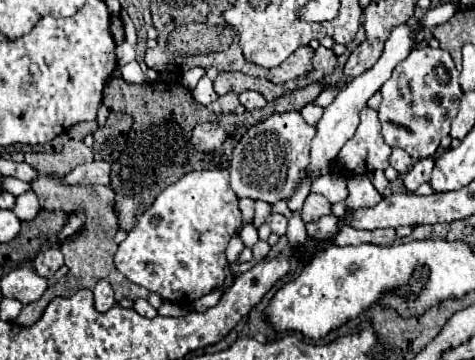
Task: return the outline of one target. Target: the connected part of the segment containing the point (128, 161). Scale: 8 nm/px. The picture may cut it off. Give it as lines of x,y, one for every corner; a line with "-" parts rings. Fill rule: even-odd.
111,79
107,83
107,89
103,93
103,103
107,107
125,107
125,113
133,117
133,127
127,137
127,147
121,153
121,157
113,163
113,173
111,173
111,187
117,193
115,201
115,211
119,217
119,229
131,231
137,225
137,215
141,217
155,201
155,197
167,187
173,185
181,175
187,171
201,171
201,169
225,169
231,161
231,153
239,137
251,127
257,125
259,121
265,121
269,115
277,113
287,113
287,111
301,111
307,103
311,103
319,93
321,93
321,83
311,83
305,89
291,91
271,103
267,103
263,109
255,111
245,111
241,117
235,113
229,113
225,117
215,117
205,105
199,105
193,101
191,91
183,87
179,81
161,81
161,83
143,83
143,85
129,85
123,79
-
203,121
221,121
227,127
227,141
223,149
213,153
199,153
191,147
191,131
197,123
-
177,151
187,151
185,153
185,163
177,165

